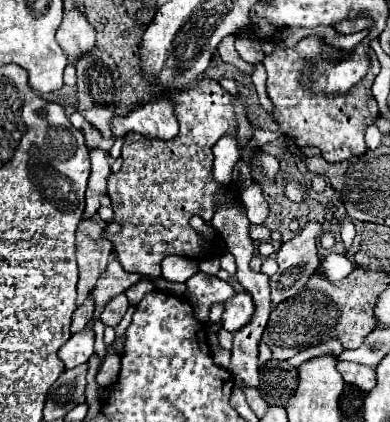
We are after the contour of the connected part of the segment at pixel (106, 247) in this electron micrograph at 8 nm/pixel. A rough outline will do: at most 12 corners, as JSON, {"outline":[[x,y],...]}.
{"outline":[[100,216],[76,230],[80,270],[78,306],[112,260],[110,240],[100,238]]}

